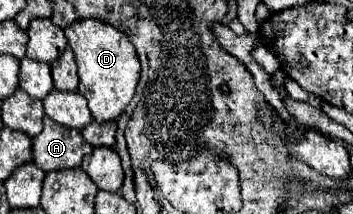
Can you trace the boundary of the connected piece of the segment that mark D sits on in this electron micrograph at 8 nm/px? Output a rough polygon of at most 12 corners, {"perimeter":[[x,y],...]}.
{"perimeter":[[98,19],[64,33],[94,121],[116,121],[140,81],[128,35]]}

